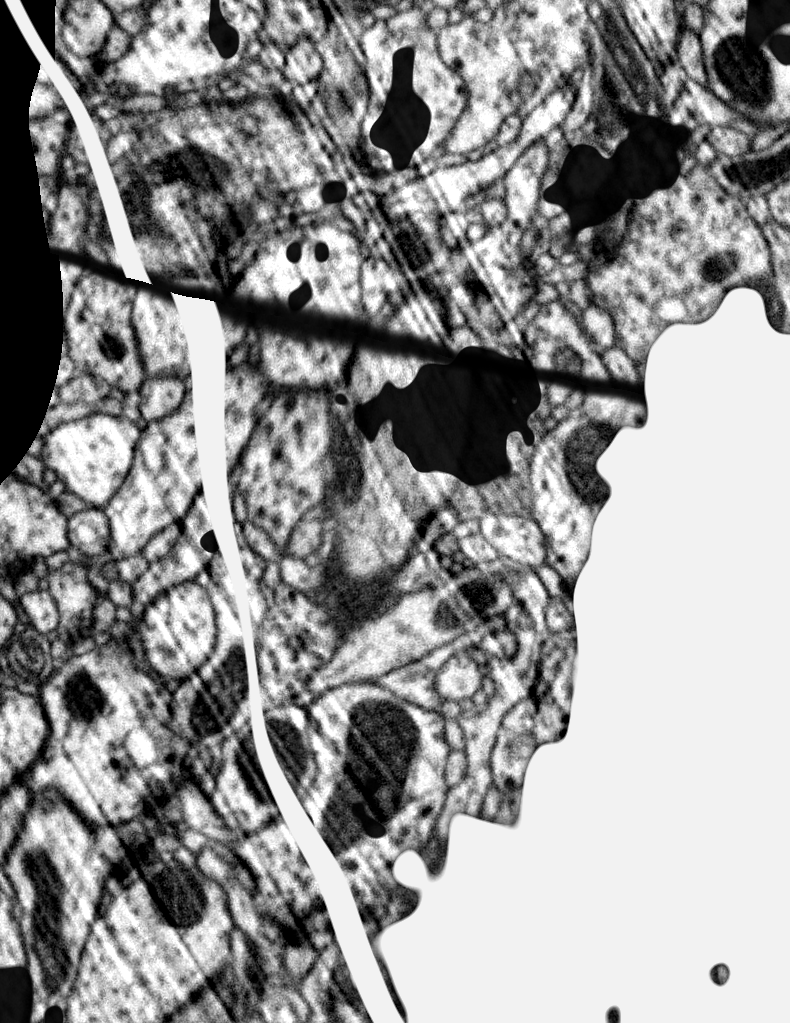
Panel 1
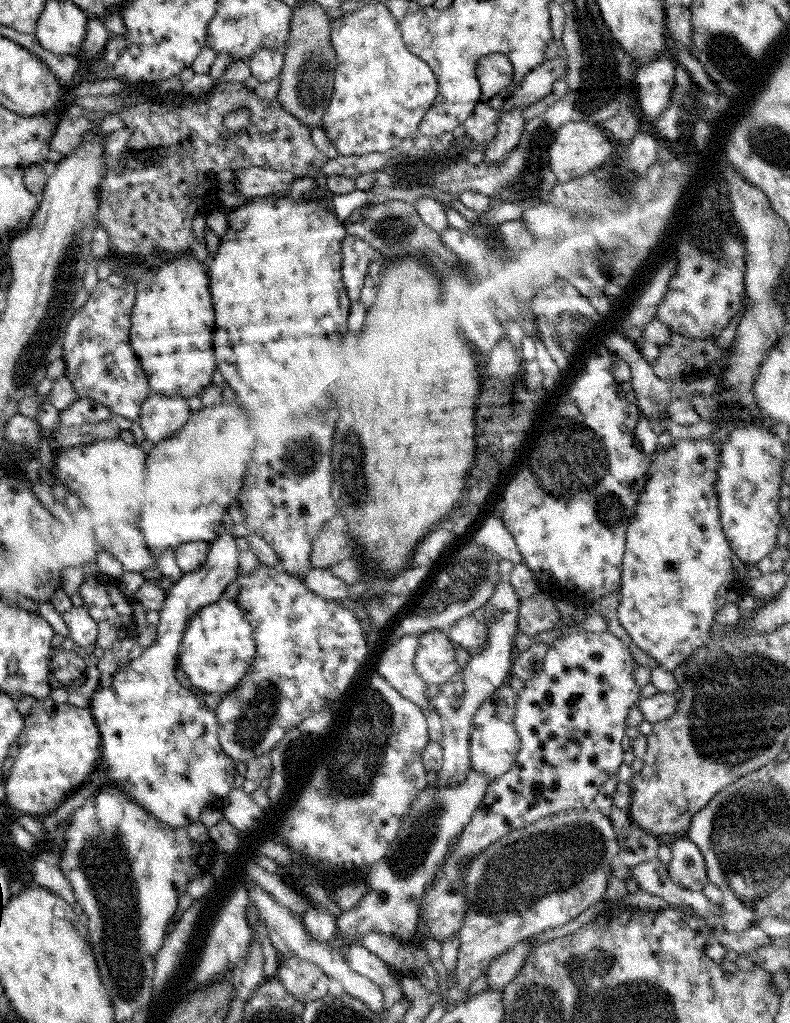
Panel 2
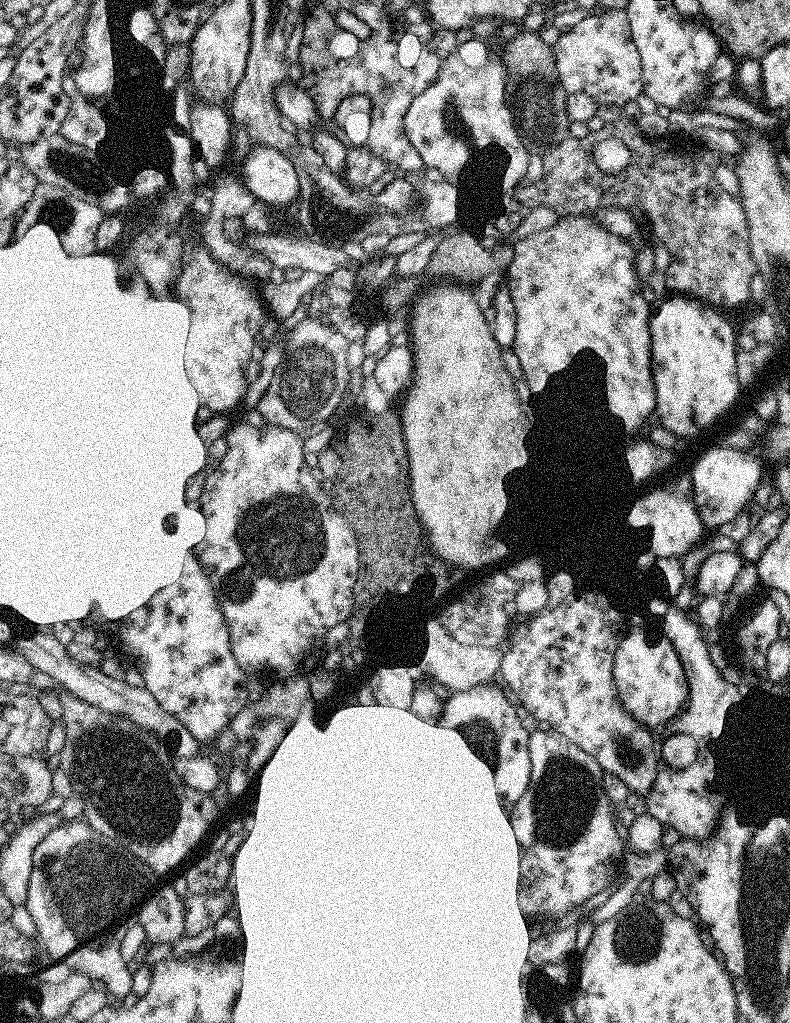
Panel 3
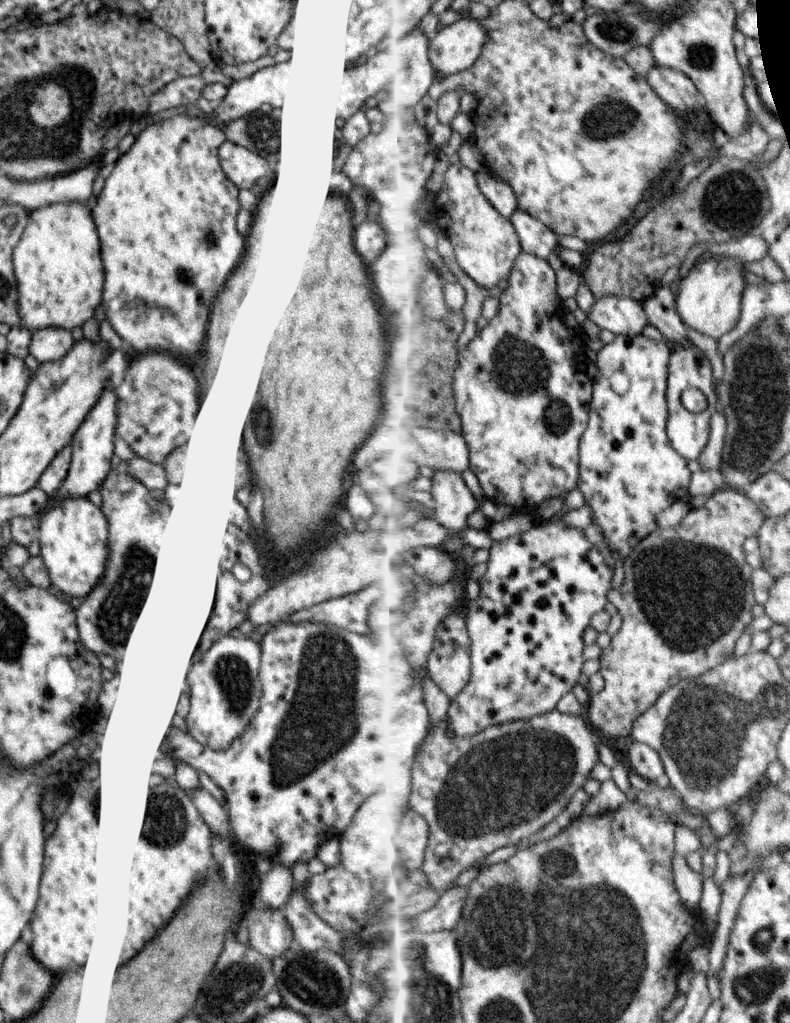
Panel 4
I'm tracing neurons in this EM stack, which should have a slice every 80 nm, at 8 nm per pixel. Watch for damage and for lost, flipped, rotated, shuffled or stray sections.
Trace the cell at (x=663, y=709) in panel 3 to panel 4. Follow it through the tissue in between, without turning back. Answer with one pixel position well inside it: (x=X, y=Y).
(x=72, y=534)

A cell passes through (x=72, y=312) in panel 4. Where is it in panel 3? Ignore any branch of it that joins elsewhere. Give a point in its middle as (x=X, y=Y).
(x=695, y=378)

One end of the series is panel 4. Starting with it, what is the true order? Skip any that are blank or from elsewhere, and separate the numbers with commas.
4, 1, 2, 3

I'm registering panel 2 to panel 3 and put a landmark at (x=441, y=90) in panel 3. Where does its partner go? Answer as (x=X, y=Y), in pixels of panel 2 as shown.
(x=406, y=53)

